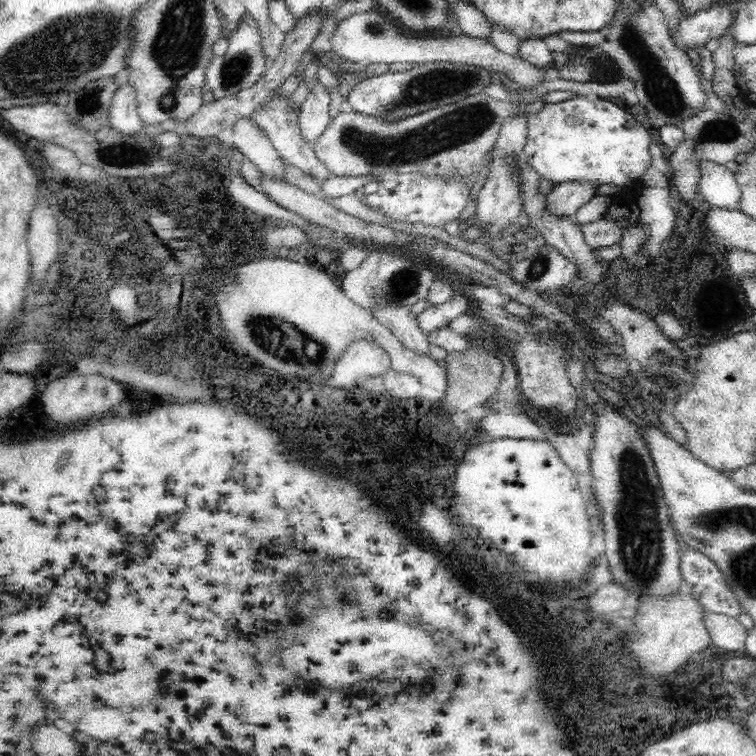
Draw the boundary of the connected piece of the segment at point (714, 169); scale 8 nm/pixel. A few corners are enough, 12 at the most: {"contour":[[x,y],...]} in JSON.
{"contour":[[700,162],[699,190],[710,205],[740,211],[742,191],[734,173]]}

